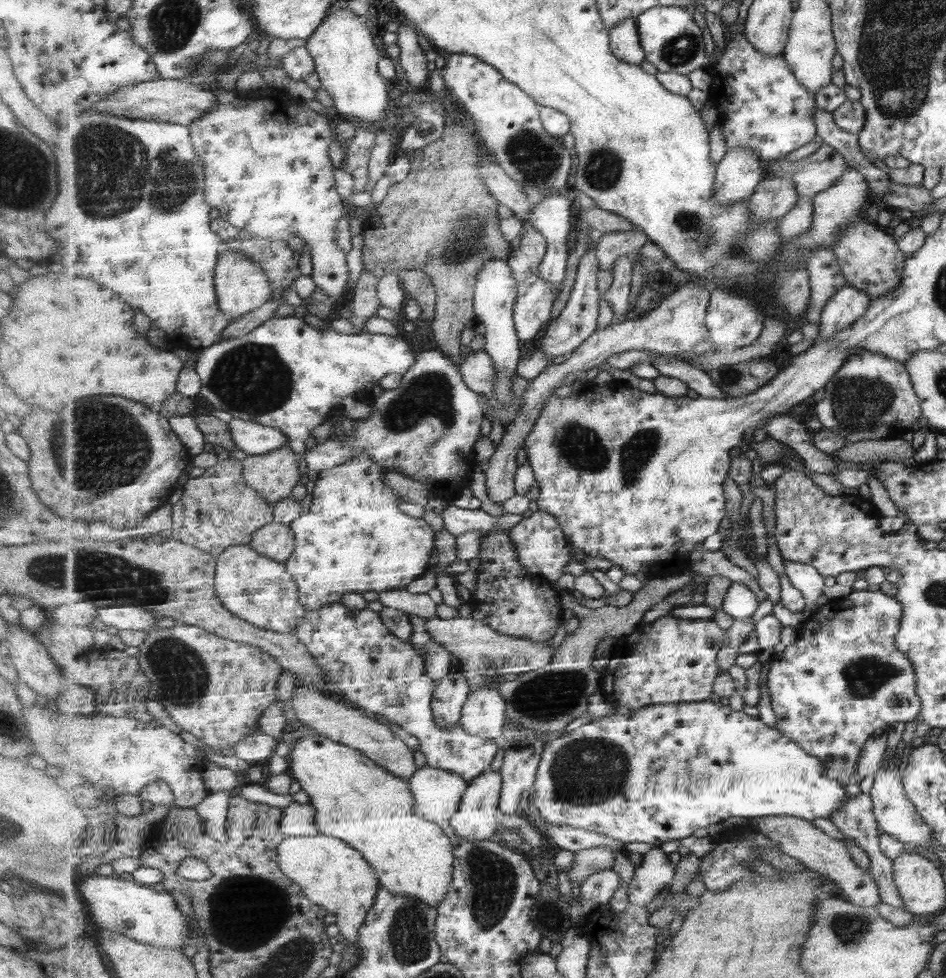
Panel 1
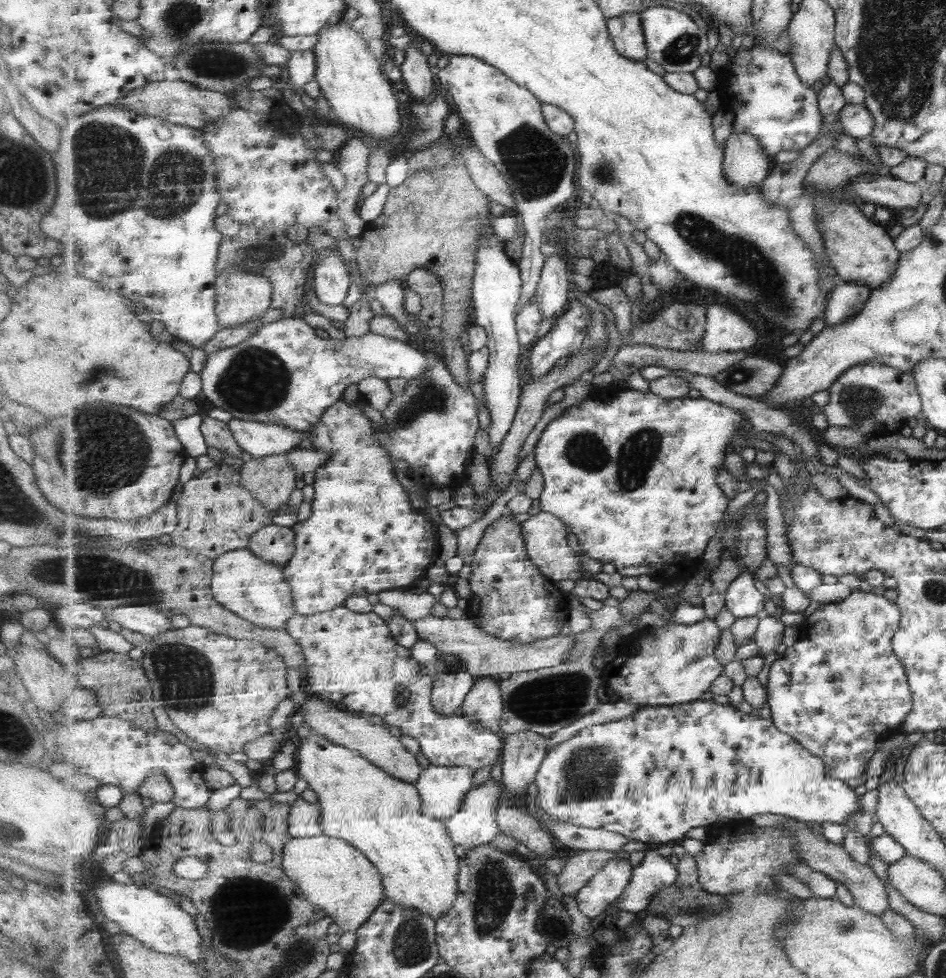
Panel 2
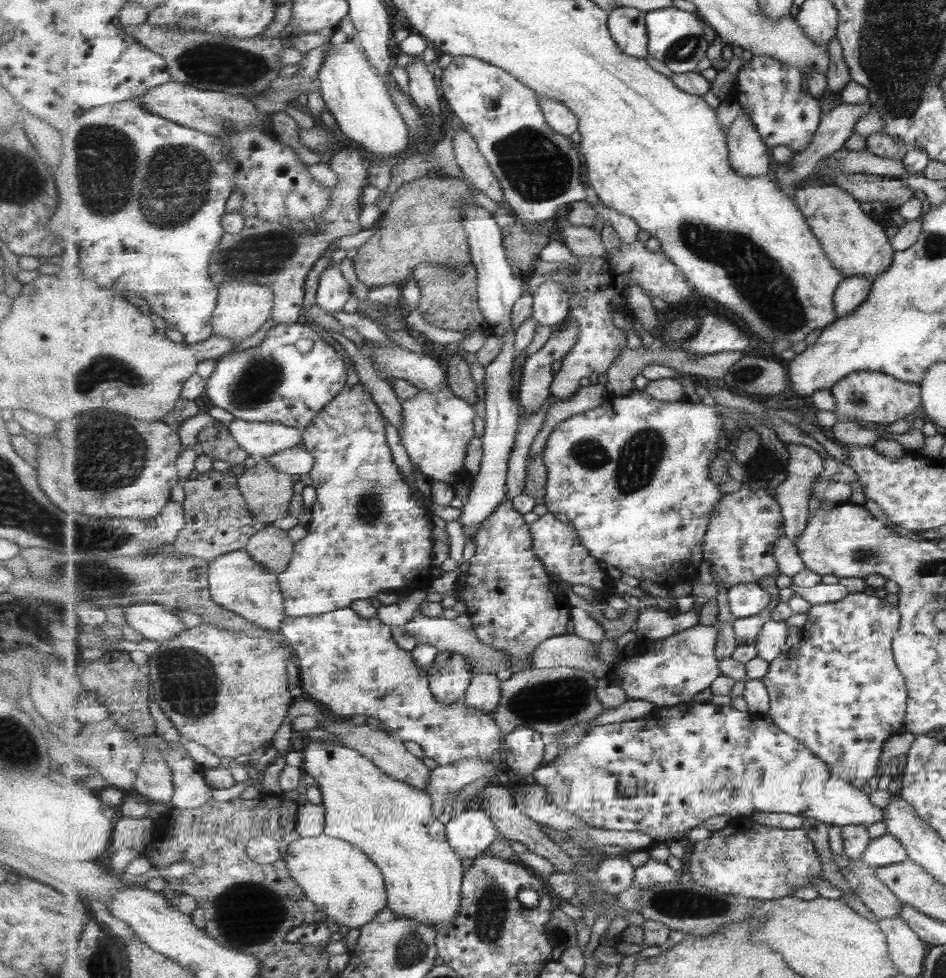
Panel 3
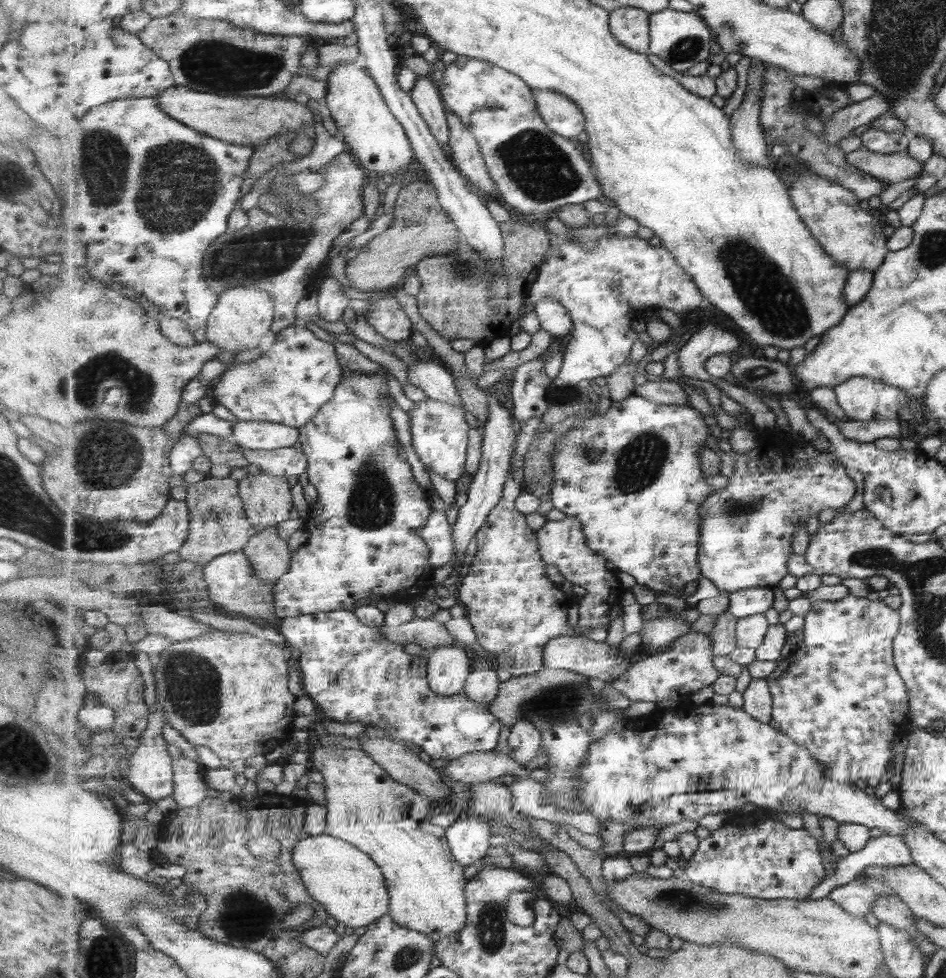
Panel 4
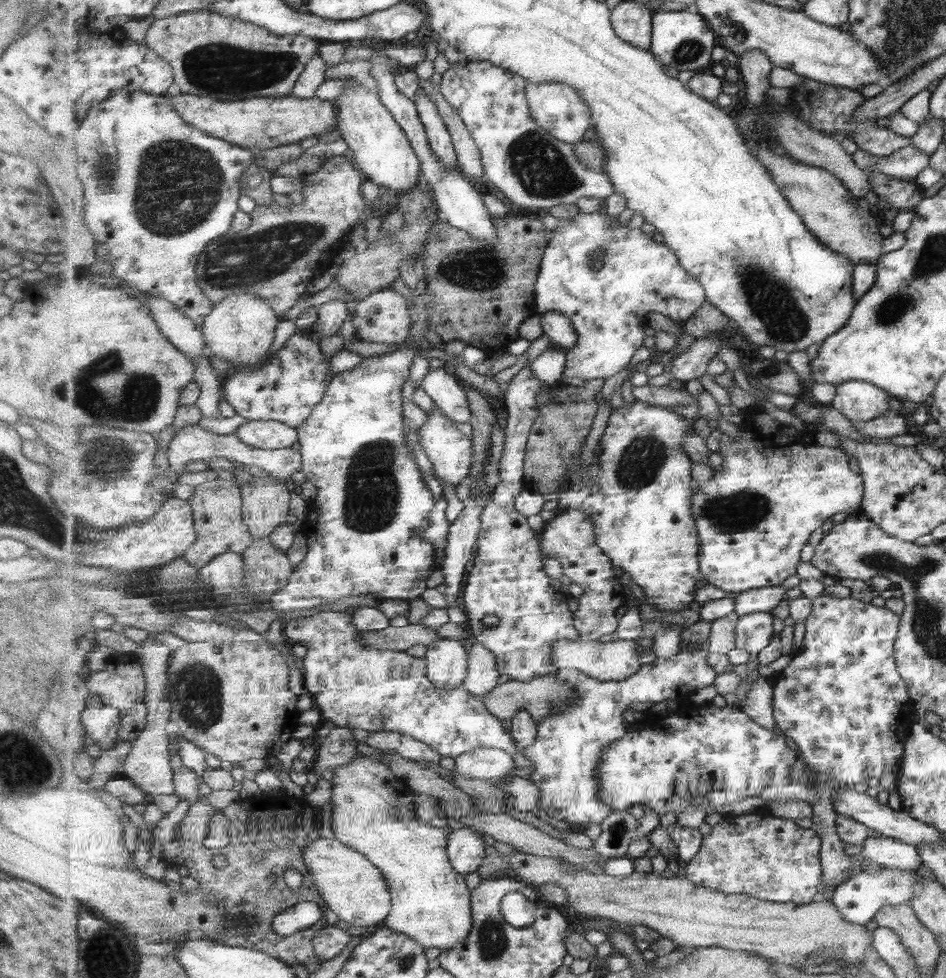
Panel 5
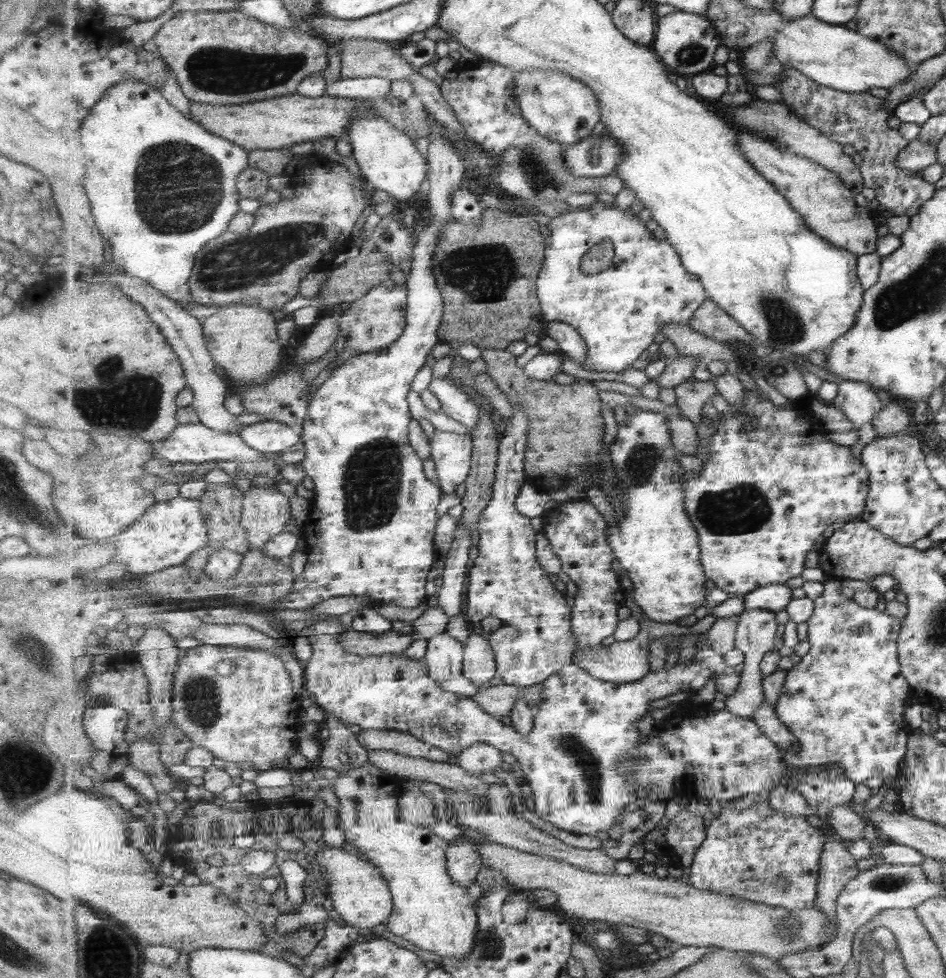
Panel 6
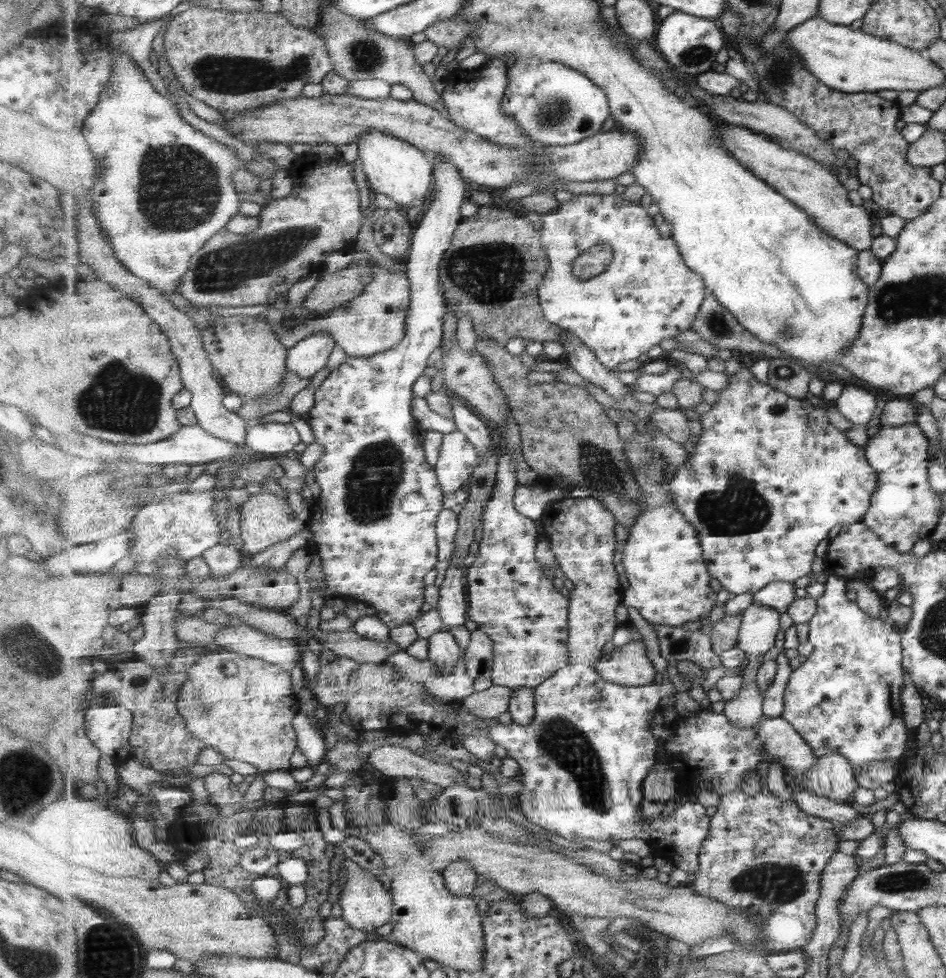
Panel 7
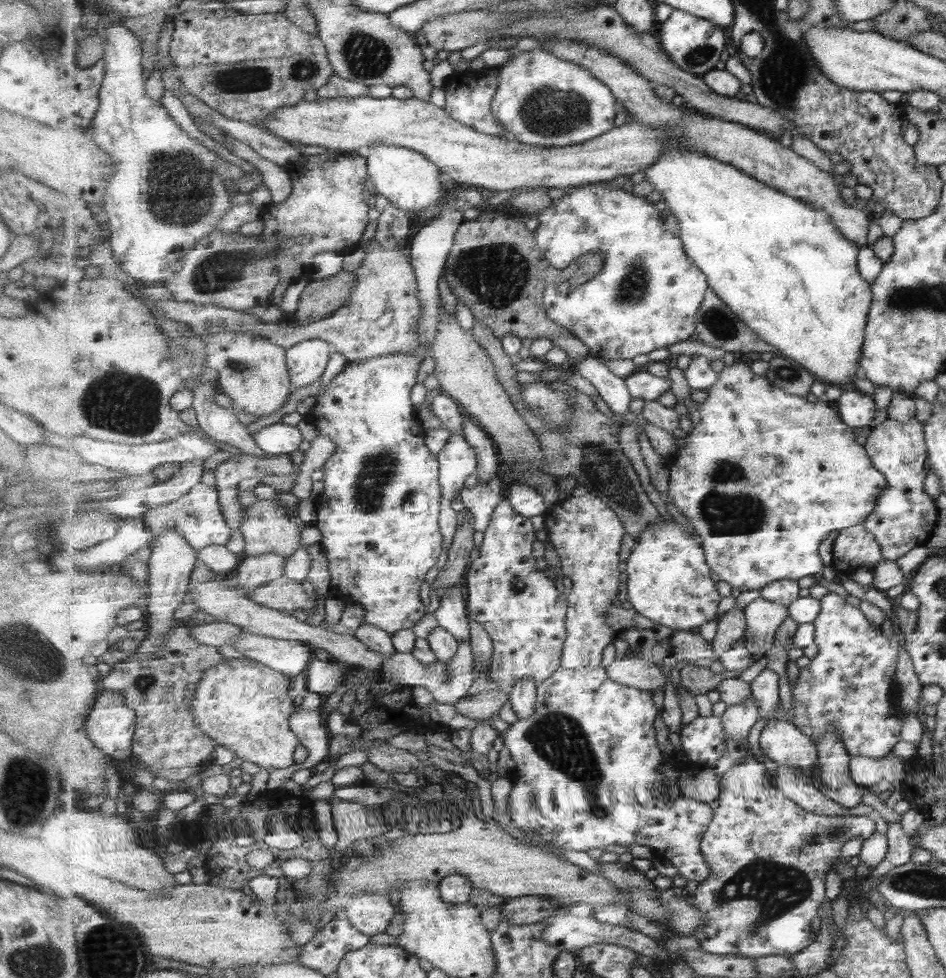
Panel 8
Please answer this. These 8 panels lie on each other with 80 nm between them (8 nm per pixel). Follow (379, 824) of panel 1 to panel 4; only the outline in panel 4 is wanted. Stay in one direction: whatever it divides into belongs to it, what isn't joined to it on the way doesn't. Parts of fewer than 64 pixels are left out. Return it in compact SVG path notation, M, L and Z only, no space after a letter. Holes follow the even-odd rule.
M319 746L312 749L309 767L324 777L328 810L326 833L354 844L380 865L388 884L389 915L393 922L397 926L427 934L433 942L459 935L468 920L468 879L463 872L464 866L452 853L446 829L427 822L432 809L438 808L438 803L409 785L396 781L362 748L340 751L335 747Z

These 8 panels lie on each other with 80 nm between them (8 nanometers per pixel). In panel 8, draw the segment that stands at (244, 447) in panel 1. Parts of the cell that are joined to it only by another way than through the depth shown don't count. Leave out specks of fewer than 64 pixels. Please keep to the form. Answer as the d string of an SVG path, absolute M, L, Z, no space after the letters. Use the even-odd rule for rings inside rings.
M281 422L262 428L254 438L261 451L269 455L289 455L298 450L304 440L299 428Z

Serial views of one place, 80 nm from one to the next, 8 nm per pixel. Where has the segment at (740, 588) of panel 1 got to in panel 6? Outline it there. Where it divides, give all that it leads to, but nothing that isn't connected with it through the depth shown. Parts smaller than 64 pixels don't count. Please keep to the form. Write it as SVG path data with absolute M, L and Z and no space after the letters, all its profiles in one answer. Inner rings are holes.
M771 584L759 587L756 591L744 595L744 610L769 610L779 612L793 600L791 588L785 584Z

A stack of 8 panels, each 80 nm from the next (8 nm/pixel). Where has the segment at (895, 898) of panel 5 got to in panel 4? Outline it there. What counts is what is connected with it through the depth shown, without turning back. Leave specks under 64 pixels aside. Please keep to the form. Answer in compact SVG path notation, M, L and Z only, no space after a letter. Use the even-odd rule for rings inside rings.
M866 878L866 880L856 879L849 884L838 886L828 894L830 899L836 900L845 912L851 916L865 918L865 915L871 912L871 904L881 895L895 895L890 889L883 886L880 880Z

